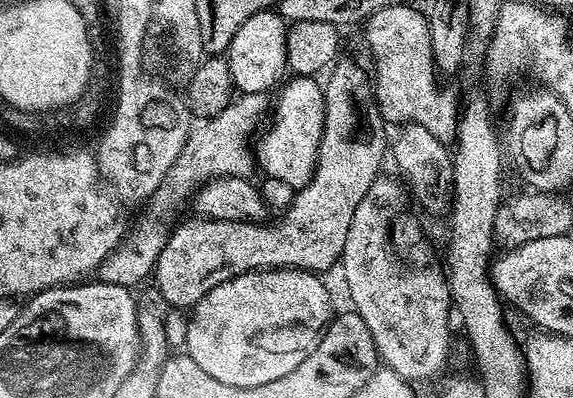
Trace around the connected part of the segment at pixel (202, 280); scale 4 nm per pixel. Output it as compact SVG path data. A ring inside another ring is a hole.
M339 58L329 70L330 80L325 80L326 112L324 113L324 129L320 137L318 163L314 166L314 175L308 185L297 188L292 205L275 223L263 221L251 223L244 219L236 221L220 221L205 217L193 217L170 232L170 239L158 258L153 269L153 282L158 282L158 291L174 307L193 308L194 304L216 285L228 281L237 275L249 271L264 271L275 267L296 267L299 271L323 273L330 266L337 264L342 258L344 241L348 241L348 228L352 226L352 217L356 217L356 209L368 192L369 186L379 177L383 170L382 158L388 155L388 135L382 113L378 109L378 101L374 98L372 75L358 63L350 59Z

